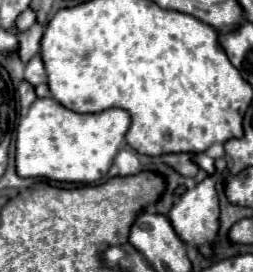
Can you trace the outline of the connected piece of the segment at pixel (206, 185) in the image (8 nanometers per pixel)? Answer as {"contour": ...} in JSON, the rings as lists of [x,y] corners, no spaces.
{"contour":[[[221,157],[215,161],[215,171],[209,174],[205,180],[201,180],[193,190],[187,190],[171,208],[169,212],[169,220],[177,232],[177,236],[199,248],[205,256],[211,256],[211,246],[213,246],[213,238],[217,236],[219,230],[219,198],[217,198],[217,181],[218,177],[227,169],[225,157]]]}

